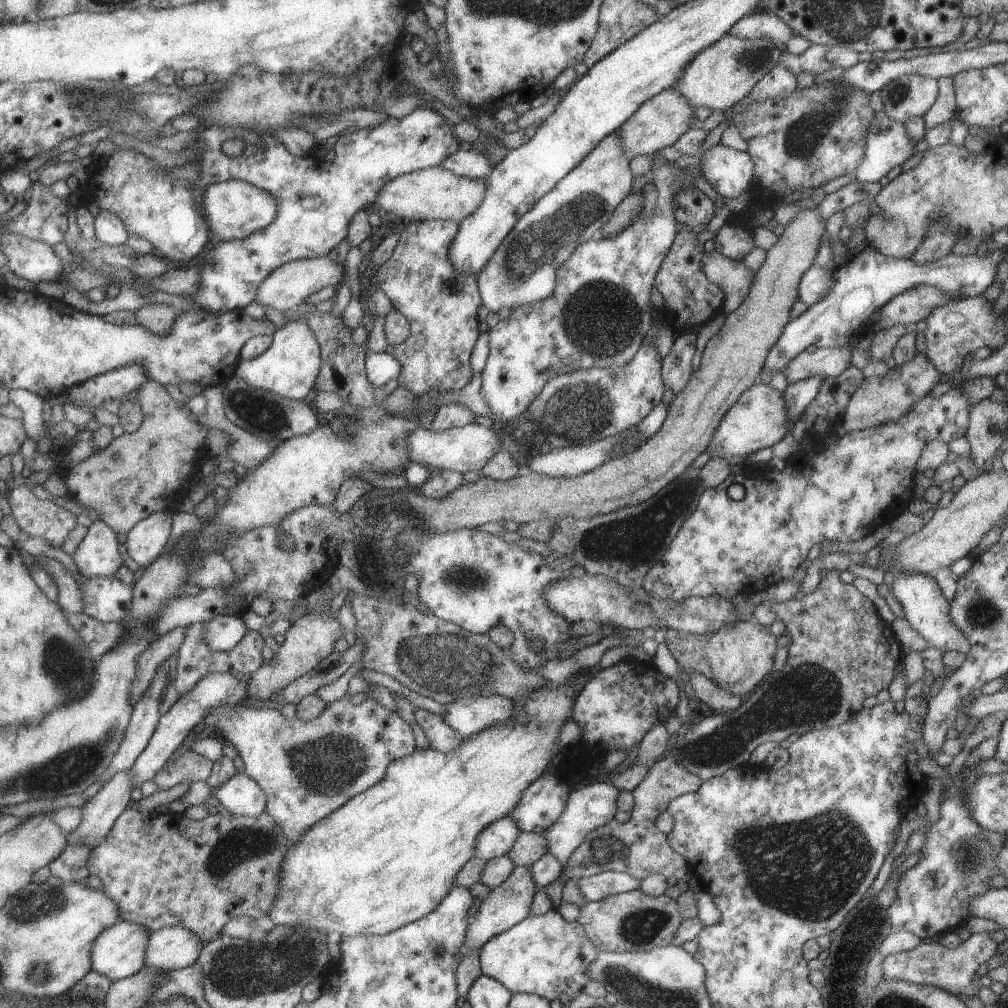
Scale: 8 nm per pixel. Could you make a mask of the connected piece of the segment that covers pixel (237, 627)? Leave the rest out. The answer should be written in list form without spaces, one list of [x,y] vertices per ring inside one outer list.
[[[240,614],[219,615],[203,623],[203,638],[216,651],[228,651],[233,648],[248,631]]]

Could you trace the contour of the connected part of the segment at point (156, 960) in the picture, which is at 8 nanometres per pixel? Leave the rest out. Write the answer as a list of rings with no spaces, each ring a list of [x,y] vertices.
[[[179,925],[150,930],[144,964],[161,971],[190,967],[203,943],[194,932]]]

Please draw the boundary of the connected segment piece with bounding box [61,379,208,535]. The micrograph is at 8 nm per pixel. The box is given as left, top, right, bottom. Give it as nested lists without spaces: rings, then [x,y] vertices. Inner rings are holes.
[[[145,379],[134,395],[140,404],[142,421],[139,428],[132,433],[123,433],[111,440],[104,448],[93,451],[87,458],[73,464],[69,469],[63,469],[61,475],[67,487],[67,497],[77,501],[83,514],[94,510],[99,521],[103,521],[116,534],[127,534],[137,521],[143,520],[149,513],[165,508],[165,500],[175,498],[179,489],[185,486],[193,474],[191,462],[194,454],[207,454],[203,445],[204,436],[208,430],[201,426],[185,405],[178,403],[169,396],[162,384],[153,379]]]

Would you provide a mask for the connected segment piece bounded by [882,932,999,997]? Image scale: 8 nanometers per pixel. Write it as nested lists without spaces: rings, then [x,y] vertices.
[[[989,933],[970,934],[964,942],[955,948],[944,947],[939,943],[919,943],[912,949],[899,951],[884,956],[882,960],[882,978],[899,979],[913,984],[928,984],[942,988],[954,995],[964,994],[971,997],[980,987],[979,977],[975,973],[979,964],[987,962],[993,954],[998,953],[995,941]]]

